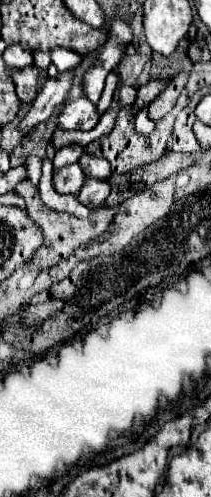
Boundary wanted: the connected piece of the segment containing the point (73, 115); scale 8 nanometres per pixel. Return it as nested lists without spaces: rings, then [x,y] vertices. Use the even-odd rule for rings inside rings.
[[[84,97],[70,99],[62,103],[62,111],[56,117],[56,129],[62,131],[90,131],[96,127],[100,115],[96,113],[96,105]]]

